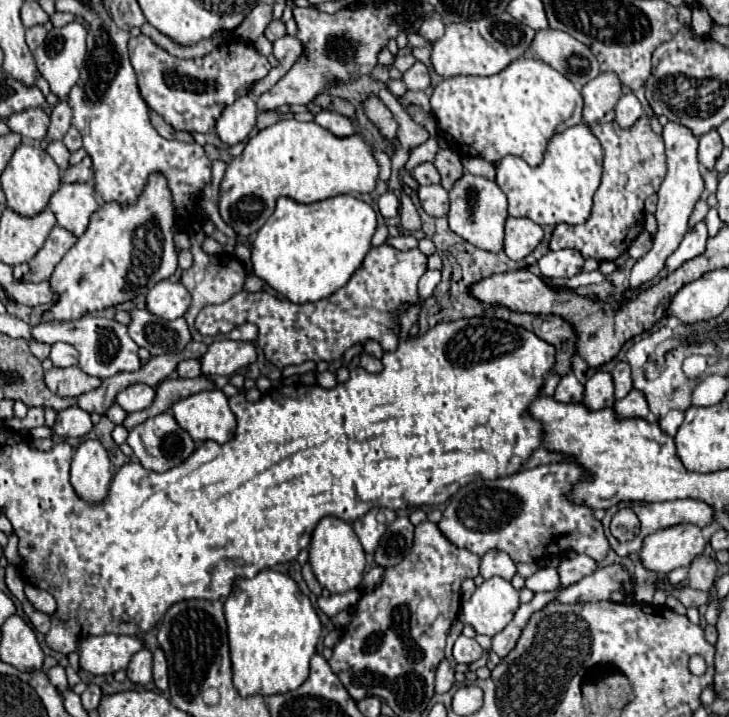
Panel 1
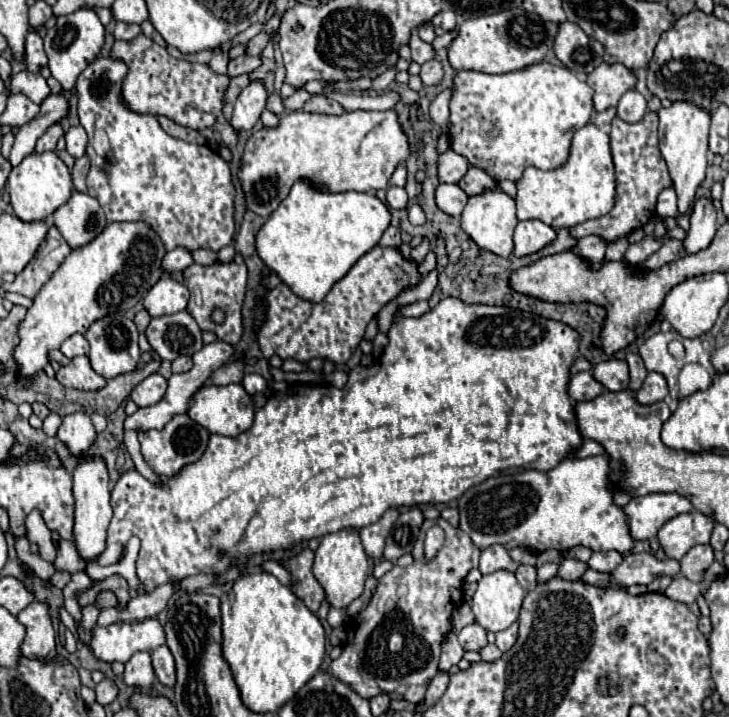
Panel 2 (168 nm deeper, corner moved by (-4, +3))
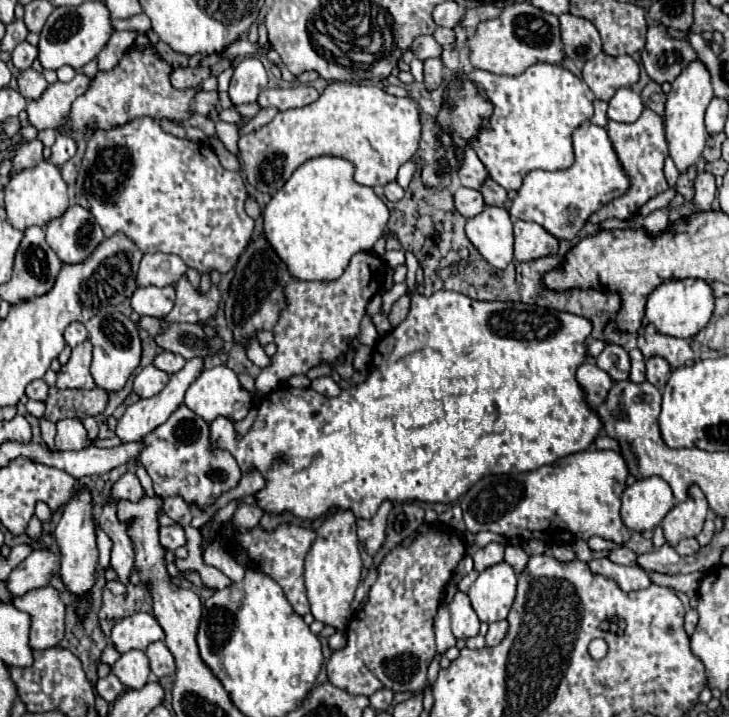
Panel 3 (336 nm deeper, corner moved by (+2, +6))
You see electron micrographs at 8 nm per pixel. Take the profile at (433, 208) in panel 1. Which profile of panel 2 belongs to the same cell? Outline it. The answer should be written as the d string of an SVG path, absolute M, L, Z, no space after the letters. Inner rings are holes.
M441 184L441 186L437 188L435 198L437 198L437 206L439 206L445 214L449 214L449 216L453 216L453 218L459 218L459 216L461 216L463 208L465 208L465 204L467 204L467 200L469 200L469 196L467 196L457 184Z

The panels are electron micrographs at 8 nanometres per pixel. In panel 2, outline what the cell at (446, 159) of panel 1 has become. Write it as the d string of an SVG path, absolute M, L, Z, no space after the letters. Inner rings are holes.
M469 168L469 172L465 174L465 184L461 184L461 188L469 194L469 196L479 196L479 192L487 192L487 190L499 190L497 180L491 178L487 172L479 170L479 168Z

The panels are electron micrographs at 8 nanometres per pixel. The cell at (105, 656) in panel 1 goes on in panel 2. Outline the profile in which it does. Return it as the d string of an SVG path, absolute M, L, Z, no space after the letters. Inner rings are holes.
M157 618L141 622L113 622L105 628L93 630L91 650L103 662L127 662L135 652L153 652L165 644L165 632Z

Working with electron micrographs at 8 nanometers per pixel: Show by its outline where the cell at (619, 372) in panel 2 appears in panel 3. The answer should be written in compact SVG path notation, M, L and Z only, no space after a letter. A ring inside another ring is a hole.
M607 345L595 359L595 365L603 369L613 381L623 381L629 377L629 355L619 345Z

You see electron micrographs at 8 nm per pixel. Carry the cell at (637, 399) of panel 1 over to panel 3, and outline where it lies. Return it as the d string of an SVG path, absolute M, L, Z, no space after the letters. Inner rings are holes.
M651 357L651 359L647 359L645 377L647 377L647 381L649 381L651 385L655 385L657 389L661 389L661 387L669 381L671 369L669 369L669 365L667 365L665 359L661 359L661 357Z

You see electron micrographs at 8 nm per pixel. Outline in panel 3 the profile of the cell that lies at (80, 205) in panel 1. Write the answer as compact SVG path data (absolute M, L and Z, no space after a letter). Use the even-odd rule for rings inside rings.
M77 203L47 223L47 241L63 263L85 261L103 239L105 235L91 211Z

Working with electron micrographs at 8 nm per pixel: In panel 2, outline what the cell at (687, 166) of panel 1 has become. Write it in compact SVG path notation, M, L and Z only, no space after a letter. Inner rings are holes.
M673 102L669 108L659 110L659 146L661 154L669 166L673 188L679 198L679 214L685 214L695 200L695 192L705 180L707 168L707 134L709 134L711 114L697 104Z

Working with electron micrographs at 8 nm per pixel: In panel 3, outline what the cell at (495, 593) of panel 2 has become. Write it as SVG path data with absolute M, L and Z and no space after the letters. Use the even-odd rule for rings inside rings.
M505 561L481 571L467 593L479 621L495 623L507 619L515 599L515 585L517 575Z

